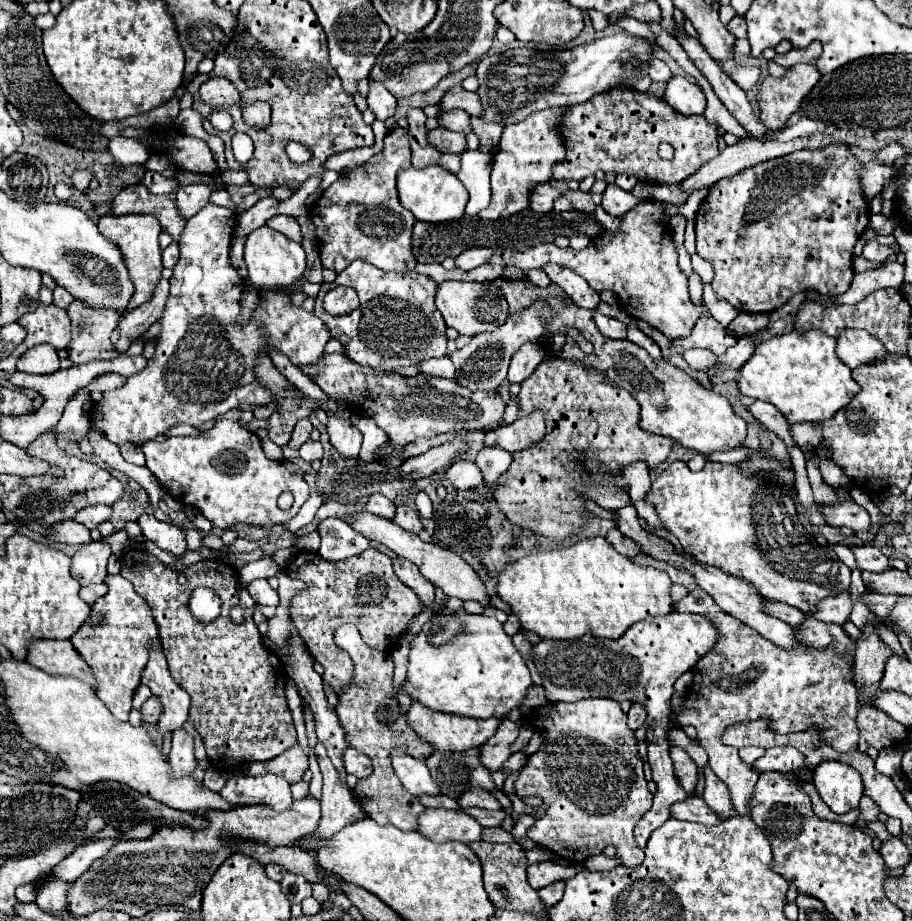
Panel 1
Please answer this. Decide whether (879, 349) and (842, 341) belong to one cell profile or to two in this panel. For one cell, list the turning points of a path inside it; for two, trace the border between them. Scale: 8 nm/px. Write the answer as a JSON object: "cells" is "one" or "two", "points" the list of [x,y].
{"cells":"one","points":[[862,347]]}

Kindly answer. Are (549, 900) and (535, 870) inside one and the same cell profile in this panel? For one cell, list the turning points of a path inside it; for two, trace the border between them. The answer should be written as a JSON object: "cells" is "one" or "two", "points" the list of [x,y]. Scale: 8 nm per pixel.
{"cells":"two","points":[[538,891],[541,888],[545,888],[546,885],[554,884],[560,881],[565,881]]}

